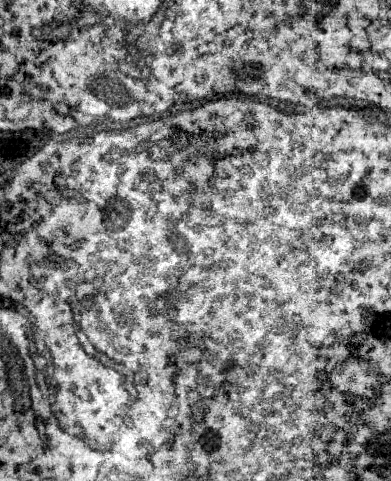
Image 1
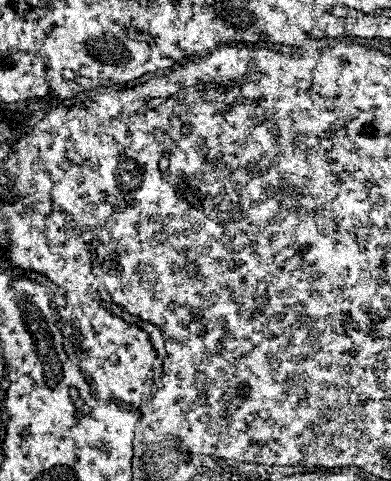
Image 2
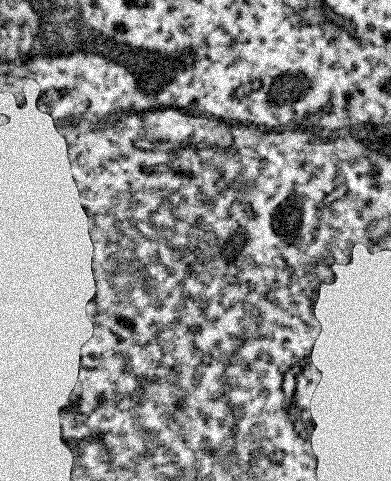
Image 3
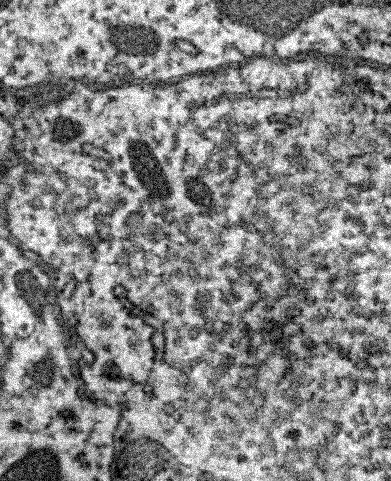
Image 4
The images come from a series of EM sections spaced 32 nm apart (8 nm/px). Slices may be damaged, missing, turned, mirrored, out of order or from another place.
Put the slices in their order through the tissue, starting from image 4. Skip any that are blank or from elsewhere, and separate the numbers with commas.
4, 3, 2, 1

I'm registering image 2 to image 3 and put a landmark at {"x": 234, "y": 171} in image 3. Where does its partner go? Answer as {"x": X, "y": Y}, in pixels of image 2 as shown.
{"x": 172, "y": 119}

